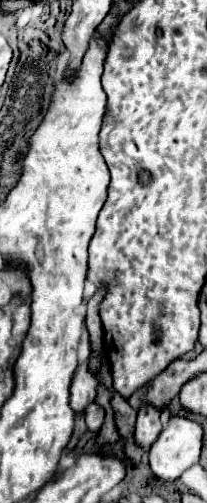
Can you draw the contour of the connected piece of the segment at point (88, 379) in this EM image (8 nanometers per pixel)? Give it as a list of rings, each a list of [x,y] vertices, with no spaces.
[[[80,363],[70,387],[70,407],[74,413],[82,413],[86,405],[94,401],[96,387],[98,387],[98,379],[88,371],[86,363]]]

